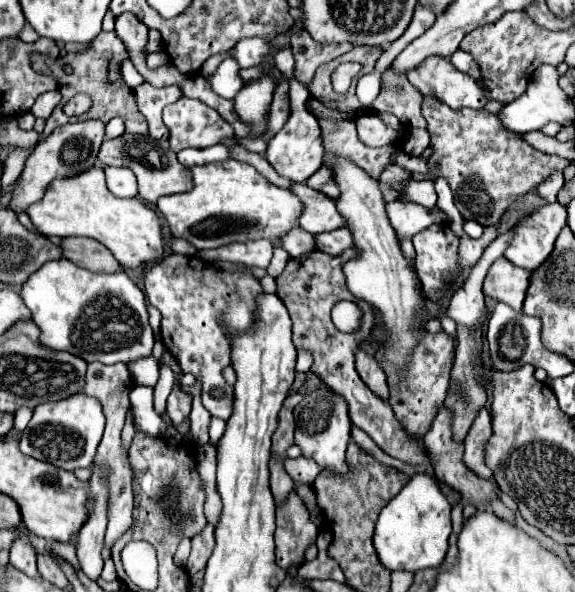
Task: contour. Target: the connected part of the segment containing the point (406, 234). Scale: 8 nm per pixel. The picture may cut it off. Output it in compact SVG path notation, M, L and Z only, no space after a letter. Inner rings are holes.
M388 202L386 204L388 210L388 218L390 224L396 232L396 238L400 240L400 246L412 246L412 236L432 224L440 224L444 222L444 214L438 208L426 210L426 208L418 208L416 204L402 204L402 202Z

